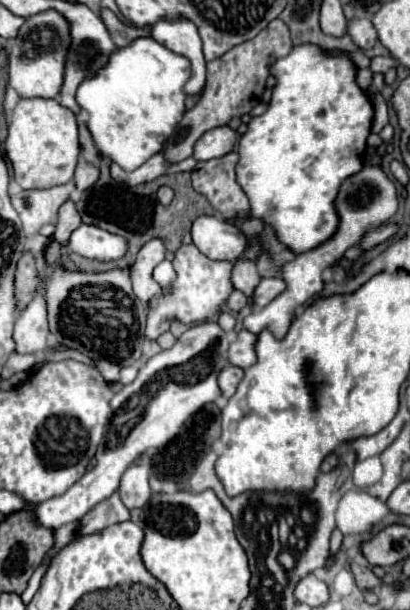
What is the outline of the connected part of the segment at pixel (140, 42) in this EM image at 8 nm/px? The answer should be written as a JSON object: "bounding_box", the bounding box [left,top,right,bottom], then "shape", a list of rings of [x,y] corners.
{"bounding_box":[77,37,189,171],"shape":[[[137,37],[129,45],[117,47],[109,61],[77,89],[77,103],[89,113],[87,129],[101,155],[125,171],[135,171],[159,153],[185,113],[183,87],[189,73],[189,59],[169,51],[153,37]]]}

